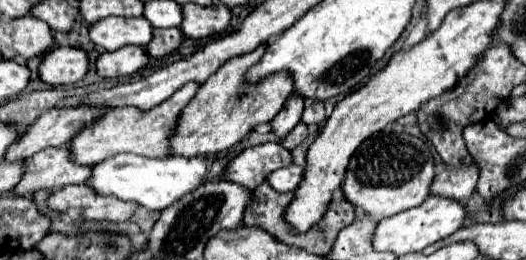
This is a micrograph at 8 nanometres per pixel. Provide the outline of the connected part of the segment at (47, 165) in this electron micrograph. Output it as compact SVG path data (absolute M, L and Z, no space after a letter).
M47 147L27 159L27 171L17 183L17 195L31 195L37 189L59 189L71 183L85 183L93 167L73 161L69 147Z

